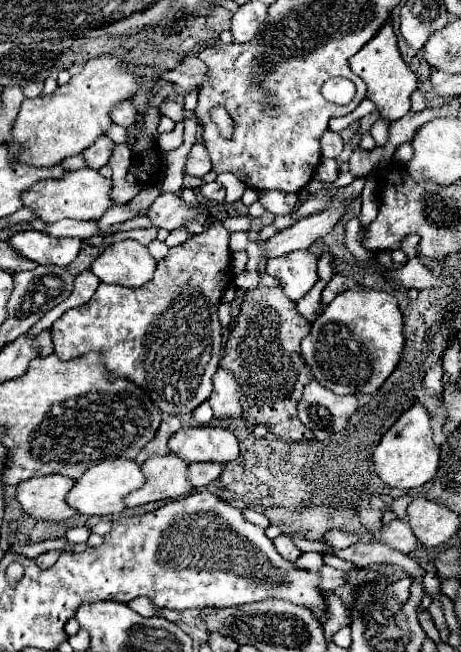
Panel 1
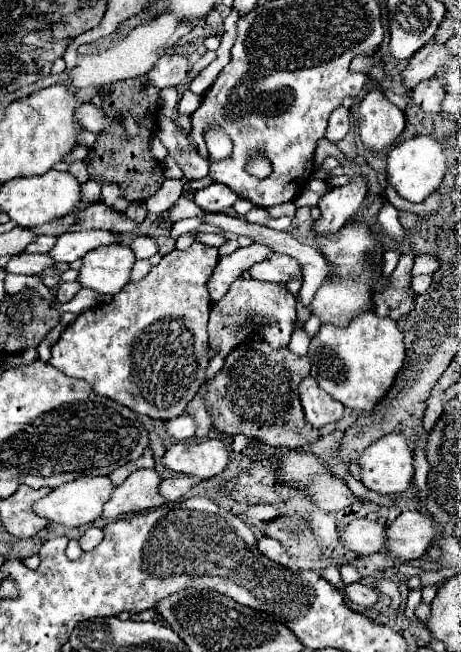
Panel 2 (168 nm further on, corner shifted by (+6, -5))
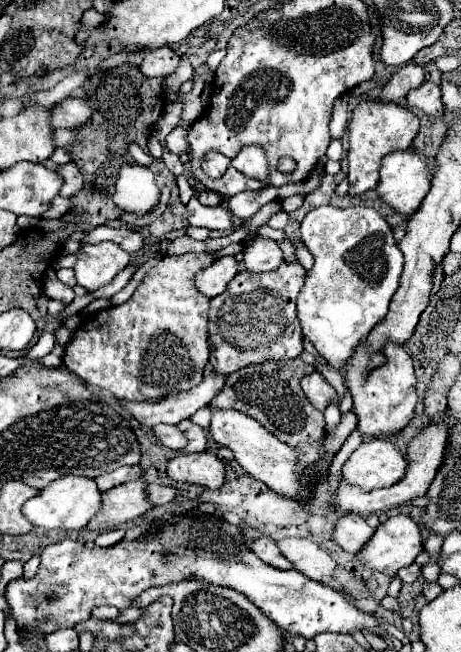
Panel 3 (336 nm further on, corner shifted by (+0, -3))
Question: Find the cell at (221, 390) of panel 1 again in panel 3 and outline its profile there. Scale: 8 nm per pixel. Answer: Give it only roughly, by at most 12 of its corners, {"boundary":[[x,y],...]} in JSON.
{"boundary":[[190,419],[180,421],[178,427],[186,433],[188,445],[180,453],[196,453],[206,449],[206,431]]}

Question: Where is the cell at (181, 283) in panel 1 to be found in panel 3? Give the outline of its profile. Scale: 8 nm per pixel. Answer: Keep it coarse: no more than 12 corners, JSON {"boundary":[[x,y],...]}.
{"boundary":[[216,251],[164,255],[64,365],[128,401],[202,383]]}

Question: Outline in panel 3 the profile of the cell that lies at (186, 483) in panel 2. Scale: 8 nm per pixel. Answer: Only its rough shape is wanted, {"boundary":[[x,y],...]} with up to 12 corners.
{"boundary":[[148,485],[154,505],[170,503],[178,495],[170,485]]}

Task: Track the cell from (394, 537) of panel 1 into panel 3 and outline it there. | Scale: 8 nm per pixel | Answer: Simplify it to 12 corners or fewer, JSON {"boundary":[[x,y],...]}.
{"boundary":[[344,513],[334,529],[336,543],[362,551],[374,529],[364,517]]}

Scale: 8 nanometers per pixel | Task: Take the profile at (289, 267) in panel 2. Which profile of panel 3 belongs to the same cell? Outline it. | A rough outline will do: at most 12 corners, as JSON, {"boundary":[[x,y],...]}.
{"boundary":[[250,237],[240,259],[254,273],[284,263],[280,245]]}

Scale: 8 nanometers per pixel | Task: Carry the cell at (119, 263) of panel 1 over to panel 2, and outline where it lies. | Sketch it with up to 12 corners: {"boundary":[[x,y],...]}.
{"boundary":[[122,243],[82,257],[78,283],[116,295],[128,283],[134,251]]}

